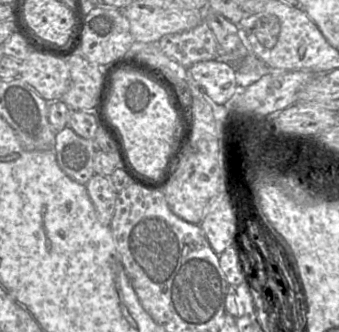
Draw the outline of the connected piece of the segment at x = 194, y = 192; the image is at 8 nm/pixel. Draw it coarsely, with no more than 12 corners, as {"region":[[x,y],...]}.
{"region":[[155,43],[126,55],[160,69],[189,106],[192,135],[163,192],[191,224],[229,187],[232,113]]}

